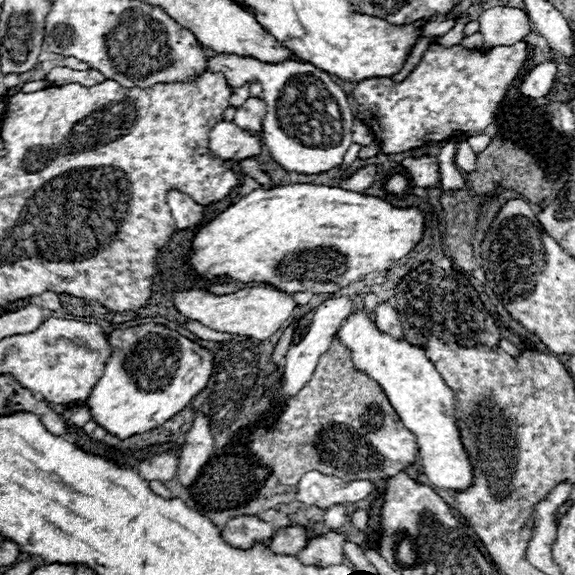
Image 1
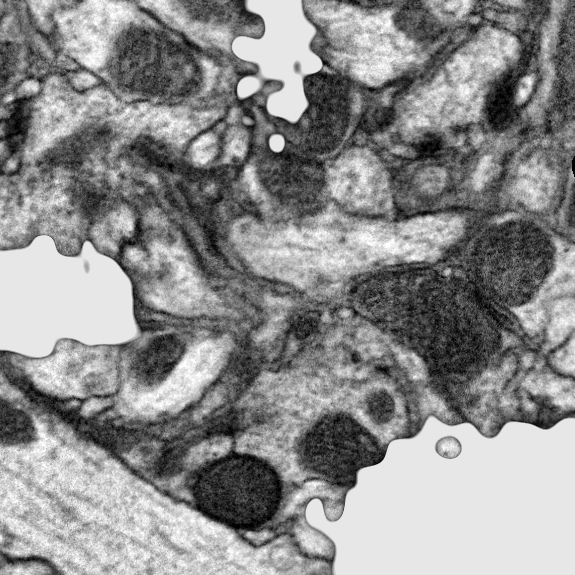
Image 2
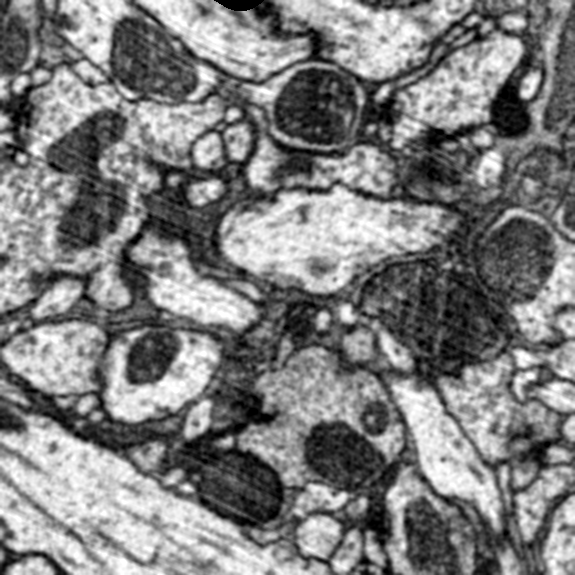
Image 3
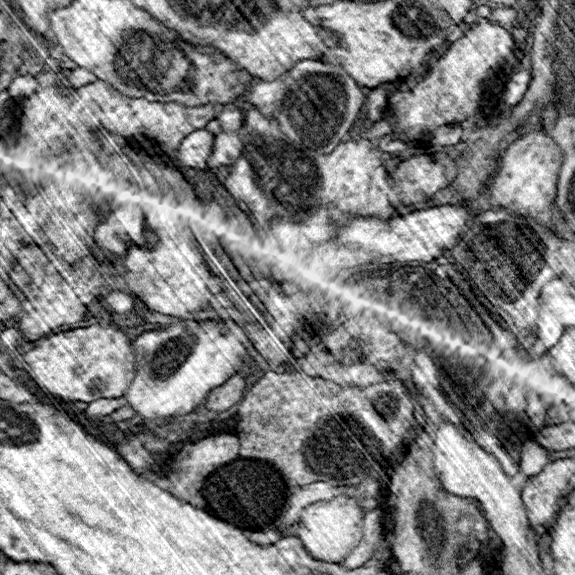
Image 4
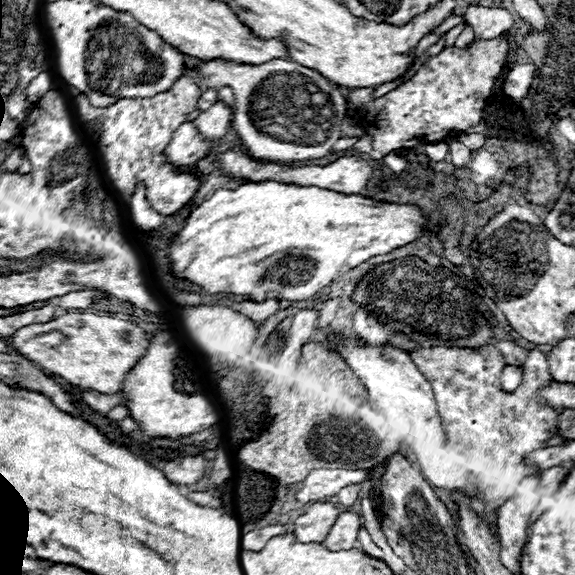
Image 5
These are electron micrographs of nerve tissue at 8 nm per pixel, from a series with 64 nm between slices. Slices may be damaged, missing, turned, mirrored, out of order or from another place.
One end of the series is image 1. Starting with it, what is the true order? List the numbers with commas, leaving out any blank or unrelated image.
1, 5, 3, 2, 4

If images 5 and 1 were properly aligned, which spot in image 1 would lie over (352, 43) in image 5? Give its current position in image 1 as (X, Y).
(353, 38)

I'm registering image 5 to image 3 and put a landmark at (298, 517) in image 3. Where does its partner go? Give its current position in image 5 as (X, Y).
(298, 507)

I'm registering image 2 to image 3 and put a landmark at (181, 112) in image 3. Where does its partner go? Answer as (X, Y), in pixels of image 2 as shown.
(183, 109)

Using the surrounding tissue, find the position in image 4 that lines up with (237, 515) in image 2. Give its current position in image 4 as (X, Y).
(243, 517)

